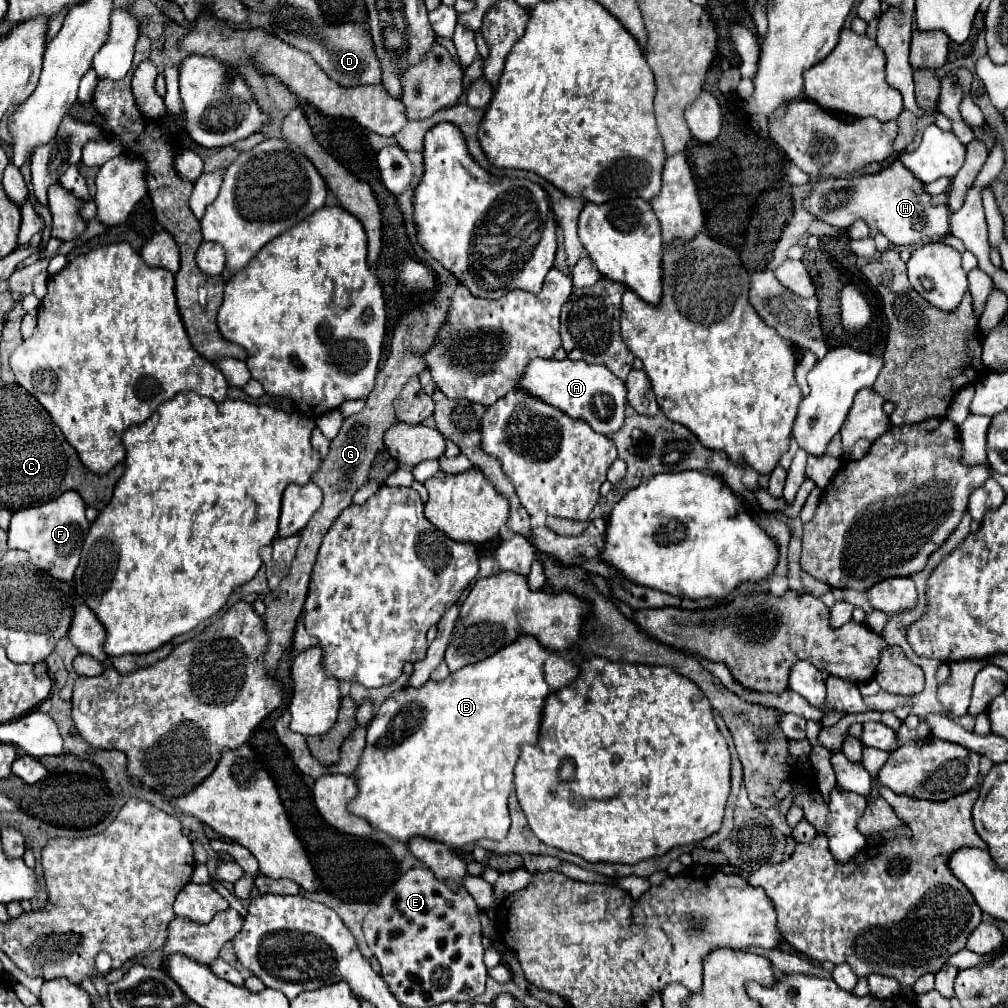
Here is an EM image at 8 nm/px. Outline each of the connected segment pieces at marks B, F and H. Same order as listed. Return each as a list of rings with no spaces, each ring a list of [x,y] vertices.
[[[524,635],[520,641],[500,649],[500,653],[450,673],[440,683],[428,681],[418,689],[404,687],[394,691],[368,725],[366,747],[352,773],[358,793],[348,801],[348,811],[402,843],[412,837],[426,837],[456,849],[478,839],[502,841],[510,829],[508,795],[512,791],[518,745],[536,741],[546,695],[572,683],[576,675],[576,665],[540,647],[536,637]]]
[[[66,491],[58,499],[38,507],[20,509],[12,513],[10,529],[8,529],[8,545],[12,549],[26,551],[30,555],[30,565],[34,565],[36,569],[52,575],[62,583],[68,583],[74,577],[90,529],[84,511],[86,511],[86,503],[76,491]]]
[[[896,157],[886,169],[872,175],[838,177],[822,183],[814,183],[812,195],[806,197],[804,207],[820,221],[846,229],[856,219],[864,219],[872,231],[880,231],[894,245],[914,245],[922,241],[942,241],[950,237],[950,211],[946,205],[934,205],[932,195],[924,191],[924,183],[904,167]]]

